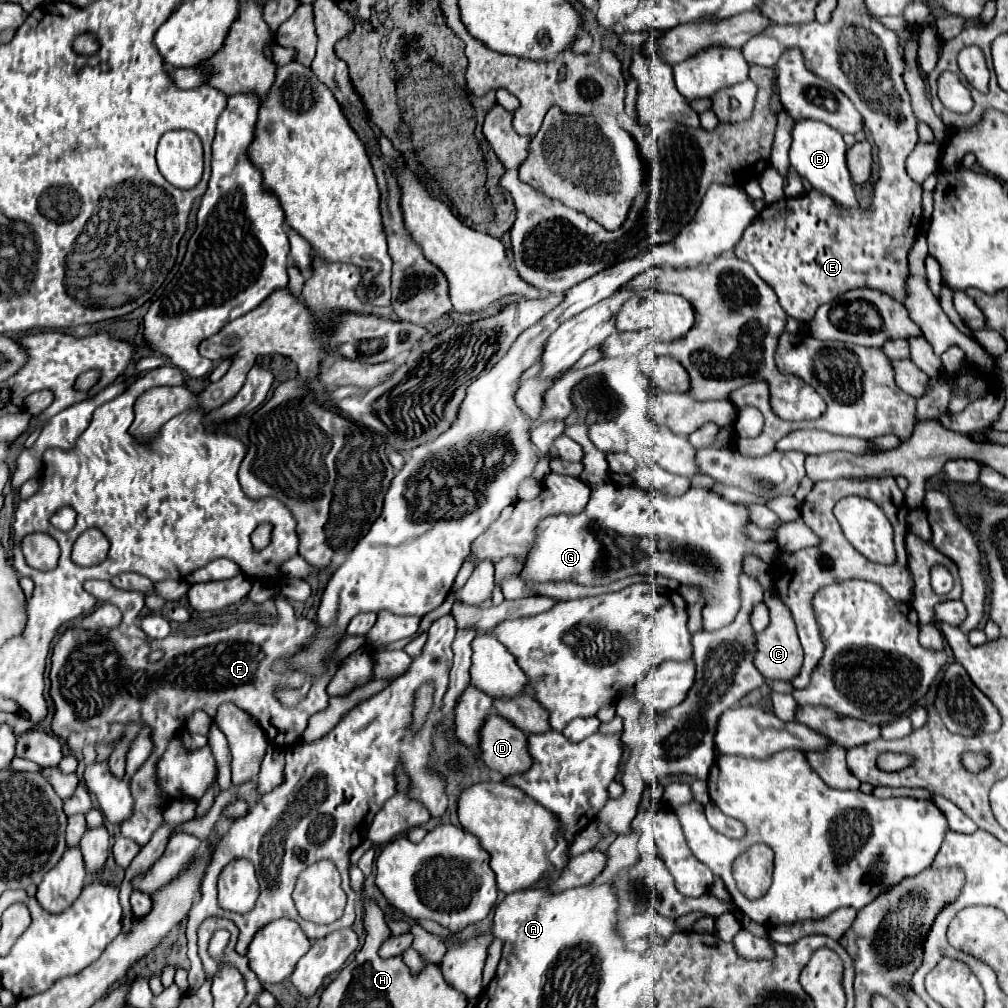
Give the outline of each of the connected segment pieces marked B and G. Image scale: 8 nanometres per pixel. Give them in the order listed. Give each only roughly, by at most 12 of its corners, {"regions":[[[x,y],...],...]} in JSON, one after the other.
{"regions":[[[794,125],[790,163],[816,191],[858,209],[836,129]],[[612,481],[540,521],[526,581],[658,573],[734,621],[750,513],[712,489]]]}

